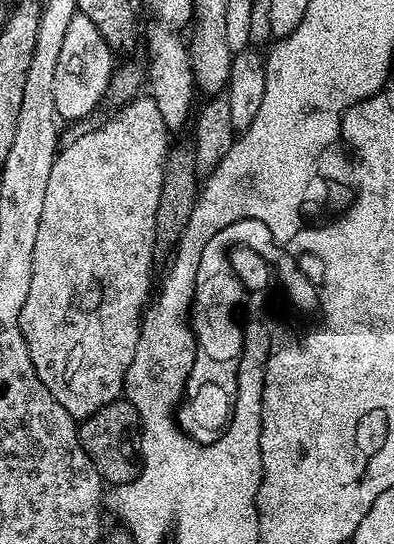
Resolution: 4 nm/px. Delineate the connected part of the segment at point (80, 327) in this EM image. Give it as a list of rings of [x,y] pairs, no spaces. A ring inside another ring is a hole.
[[[134,97],[124,104],[125,107],[114,119],[106,121],[102,127],[94,131],[85,131],[74,143],[60,148],[57,160],[51,165],[51,177],[47,177],[47,197],[43,197],[43,217],[39,217],[39,233],[35,236],[35,249],[31,261],[31,289],[27,289],[27,301],[23,301],[21,310],[21,332],[29,346],[31,361],[35,365],[35,373],[43,385],[67,409],[67,413],[75,421],[80,421],[103,409],[108,403],[122,398],[125,391],[125,374],[135,357],[135,349],[139,345],[143,310],[141,306],[149,295],[149,278],[153,275],[153,251],[155,252],[155,209],[159,209],[159,192],[163,189],[163,169],[165,159],[171,146],[171,132],[163,125],[163,117],[148,97]]]

